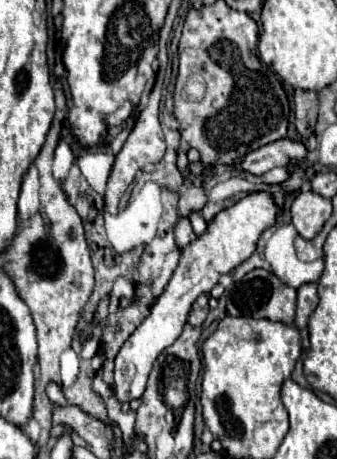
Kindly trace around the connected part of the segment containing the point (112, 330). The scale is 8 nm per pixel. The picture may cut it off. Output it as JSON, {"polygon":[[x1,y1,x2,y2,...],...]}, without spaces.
{"polygon":[[130,300,130,304,124,310,118,310,116,314,110,314,102,320,102,336,100,342,106,344,106,354,104,354,104,380,112,386,112,368,114,368,114,356,118,354,120,346,126,342,126,338,140,326,140,322,146,318,150,308,140,306,134,300]]}

